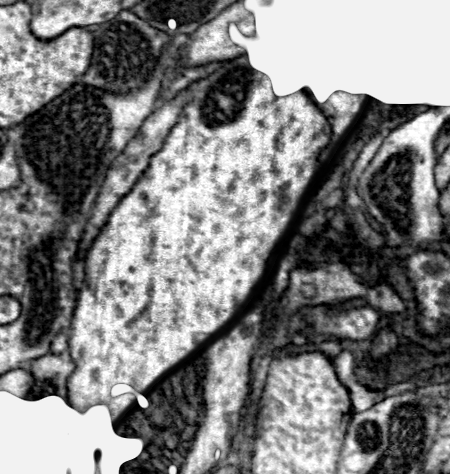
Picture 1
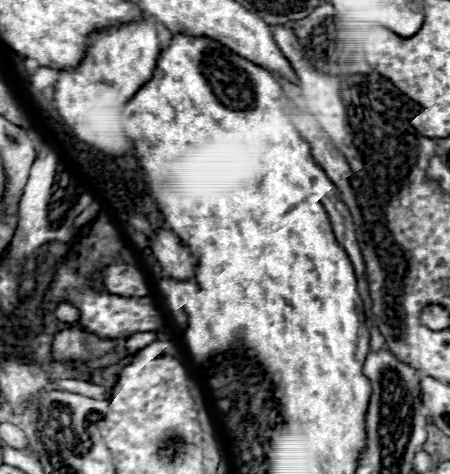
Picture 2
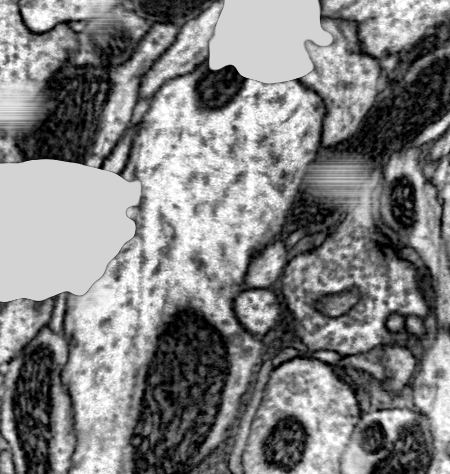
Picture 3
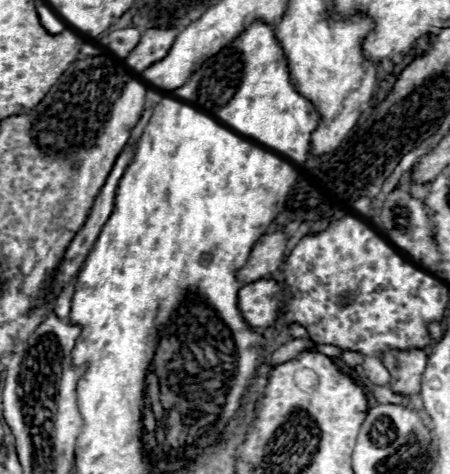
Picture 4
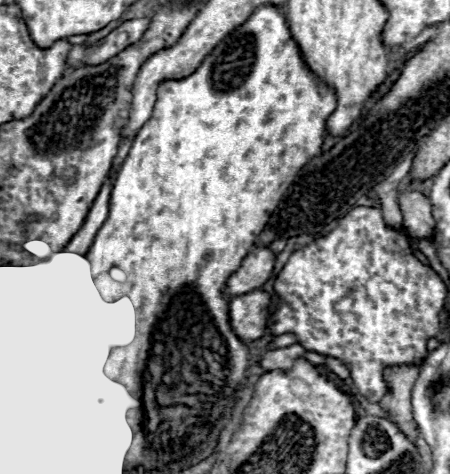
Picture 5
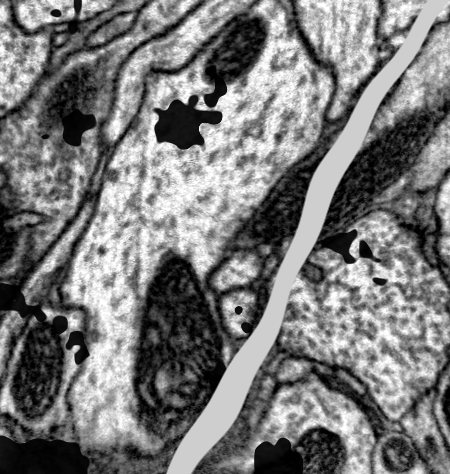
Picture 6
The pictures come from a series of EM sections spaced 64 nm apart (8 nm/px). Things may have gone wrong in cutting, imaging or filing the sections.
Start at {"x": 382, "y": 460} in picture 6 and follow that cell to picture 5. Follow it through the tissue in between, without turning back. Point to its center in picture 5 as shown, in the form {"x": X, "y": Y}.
{"x": 383, "y": 463}

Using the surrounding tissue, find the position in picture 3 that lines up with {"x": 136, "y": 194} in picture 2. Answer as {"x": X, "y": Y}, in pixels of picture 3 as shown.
{"x": 310, "y": 197}

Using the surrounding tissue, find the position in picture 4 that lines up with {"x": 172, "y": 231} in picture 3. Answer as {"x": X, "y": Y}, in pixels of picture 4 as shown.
{"x": 180, "y": 228}

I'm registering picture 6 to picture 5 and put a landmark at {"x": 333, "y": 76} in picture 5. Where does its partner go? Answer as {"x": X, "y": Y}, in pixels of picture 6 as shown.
{"x": 329, "y": 71}

